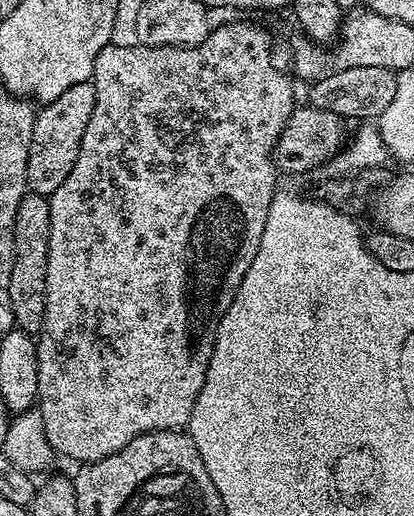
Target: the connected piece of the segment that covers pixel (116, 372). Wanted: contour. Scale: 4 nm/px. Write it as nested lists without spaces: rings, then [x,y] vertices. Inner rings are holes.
[[[232,21],[229,25],[220,25],[209,32],[206,39],[197,45],[171,45],[170,47],[150,47],[139,43],[132,45],[116,45],[109,43],[98,51],[98,59],[94,59],[94,71],[92,72],[92,86],[96,88],[96,102],[94,103],[94,115],[90,115],[90,123],[86,123],[86,135],[82,135],[82,147],[78,151],[78,159],[74,163],[74,171],[66,175],[62,187],[54,191],[48,198],[50,203],[50,255],[46,263],[46,315],[44,325],[40,328],[36,341],[36,358],[38,359],[38,408],[42,415],[42,423],[45,424],[46,439],[56,455],[61,458],[73,457],[79,463],[91,463],[101,461],[104,457],[114,455],[126,447],[138,435],[152,433],[155,429],[183,430],[188,424],[194,403],[202,391],[202,383],[206,383],[206,371],[214,351],[216,332],[220,326],[220,320],[226,315],[230,303],[234,303],[234,295],[246,275],[250,271],[250,263],[254,263],[254,255],[258,255],[258,243],[262,243],[262,231],[266,231],[266,215],[270,211],[270,203],[278,192],[276,177],[278,170],[272,159],[272,152],[276,149],[278,135],[282,135],[282,127],[290,119],[294,106],[297,104],[296,93],[292,90],[293,78],[287,72],[283,73],[272,62],[272,37],[260,25],[251,25],[248,21]]]

